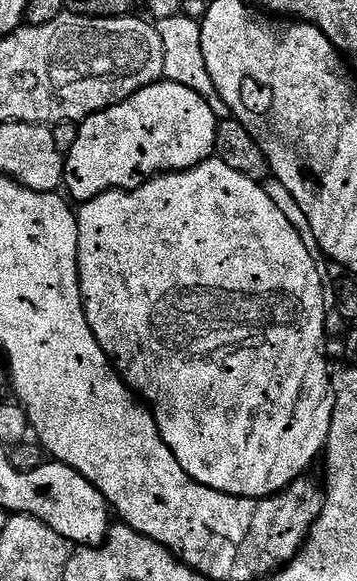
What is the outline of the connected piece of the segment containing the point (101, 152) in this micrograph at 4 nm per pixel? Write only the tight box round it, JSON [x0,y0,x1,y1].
[63,80,220,204]

